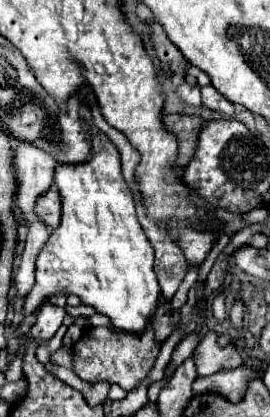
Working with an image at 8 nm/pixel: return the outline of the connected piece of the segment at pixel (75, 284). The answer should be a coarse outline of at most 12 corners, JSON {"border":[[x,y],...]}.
{"border":[[99,130],[57,164],[61,224],[23,318],[75,294],[141,332],[161,288],[153,246]]}

